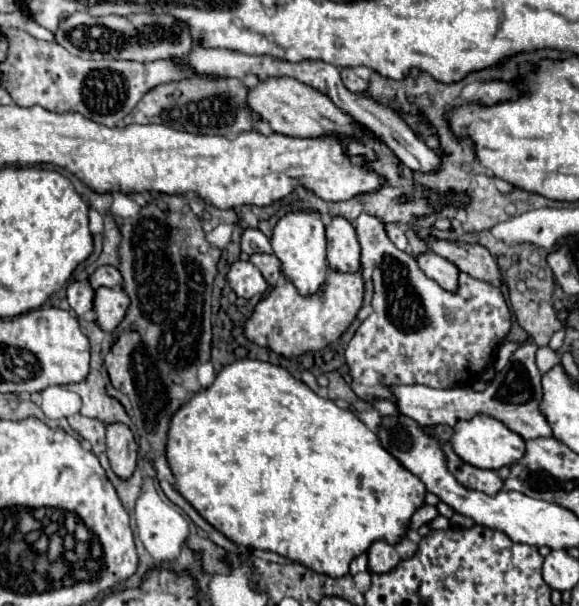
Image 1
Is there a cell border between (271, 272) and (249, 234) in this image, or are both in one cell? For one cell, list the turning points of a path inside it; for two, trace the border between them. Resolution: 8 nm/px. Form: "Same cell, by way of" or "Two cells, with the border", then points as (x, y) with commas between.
Two cells, with the border (251, 256), (255, 255), (256, 253), (273, 254)

